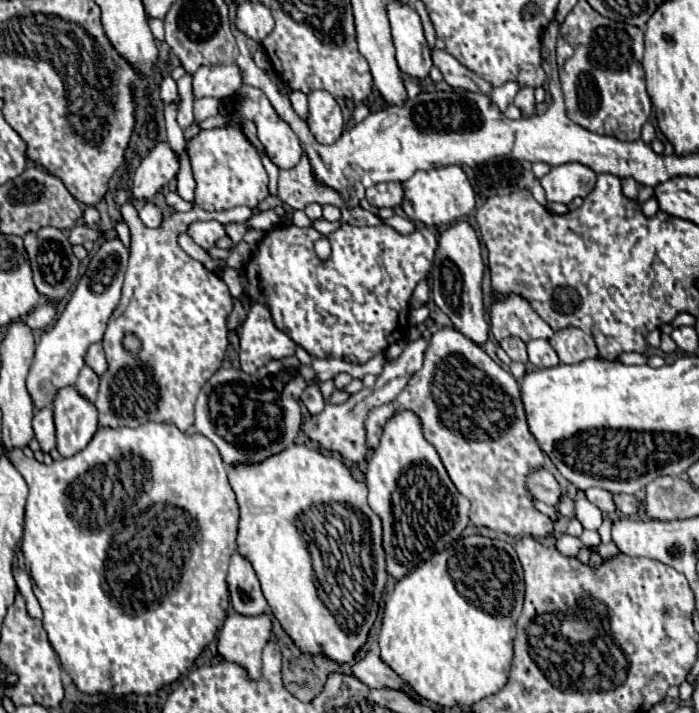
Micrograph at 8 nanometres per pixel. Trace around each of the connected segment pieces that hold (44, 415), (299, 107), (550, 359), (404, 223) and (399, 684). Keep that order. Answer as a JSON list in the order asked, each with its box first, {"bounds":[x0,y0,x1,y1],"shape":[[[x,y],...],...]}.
[{"bounds":[33,409,55,453],"shape":[[[41,409],[35,413],[33,429],[35,429],[35,437],[37,437],[43,453],[49,453],[51,449],[55,449],[55,427],[53,427],[51,409]]]},{"bounds":[291,91,309,119],"shape":[[[291,91],[291,105],[297,111],[297,115],[301,115],[301,119],[309,119],[309,109],[307,109],[307,95],[299,93],[299,91]]]},{"bounds":[527,339,559,369],"shape":[[[543,339],[529,341],[527,343],[527,353],[529,353],[529,361],[539,369],[559,365],[559,357],[553,351],[553,347],[549,345],[549,341],[543,341]]]},{"bounds":[383,215,415,235],"shape":[[[395,215],[395,217],[391,217],[391,219],[383,219],[383,221],[385,221],[385,225],[393,227],[399,235],[409,235],[409,233],[415,231],[413,221],[409,221],[407,217],[401,217],[401,215]]]},{"bounds":[353,653,407,691],"shape":[[[367,653],[365,659],[357,661],[353,665],[353,675],[365,683],[371,689],[395,689],[395,691],[405,691],[407,683],[389,667],[381,661],[379,655]]]}]

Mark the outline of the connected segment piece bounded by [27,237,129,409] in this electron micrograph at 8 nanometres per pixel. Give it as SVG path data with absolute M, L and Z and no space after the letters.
M119 237L105 239L99 251L89 261L87 273L81 277L65 311L61 313L57 323L41 335L35 349L33 365L27 375L27 391L35 403L35 409L41 409L43 405L51 403L61 387L75 385L77 375L85 365L87 347L103 339L109 315L117 309L117 303L121 299L121 287L125 281L127 261L129 247L125 247Z

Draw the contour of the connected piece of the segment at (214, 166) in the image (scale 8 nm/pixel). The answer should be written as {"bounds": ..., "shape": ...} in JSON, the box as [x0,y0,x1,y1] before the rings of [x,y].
{"bounds":[189,127,269,211],"shape":[[[225,127],[201,131],[189,143],[189,157],[197,183],[195,205],[199,205],[201,209],[227,211],[235,205],[247,205],[255,209],[263,199],[269,197],[269,177],[259,159],[259,153],[237,129]]]}

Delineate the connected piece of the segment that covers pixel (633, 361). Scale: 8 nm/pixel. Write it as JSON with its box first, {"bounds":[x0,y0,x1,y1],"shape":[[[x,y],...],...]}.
{"bounds":[619,352,648,365],"shape":[[[631,352],[631,353],[621,353],[619,355],[619,361],[626,365],[641,365],[647,363],[648,357],[644,354]]]}

